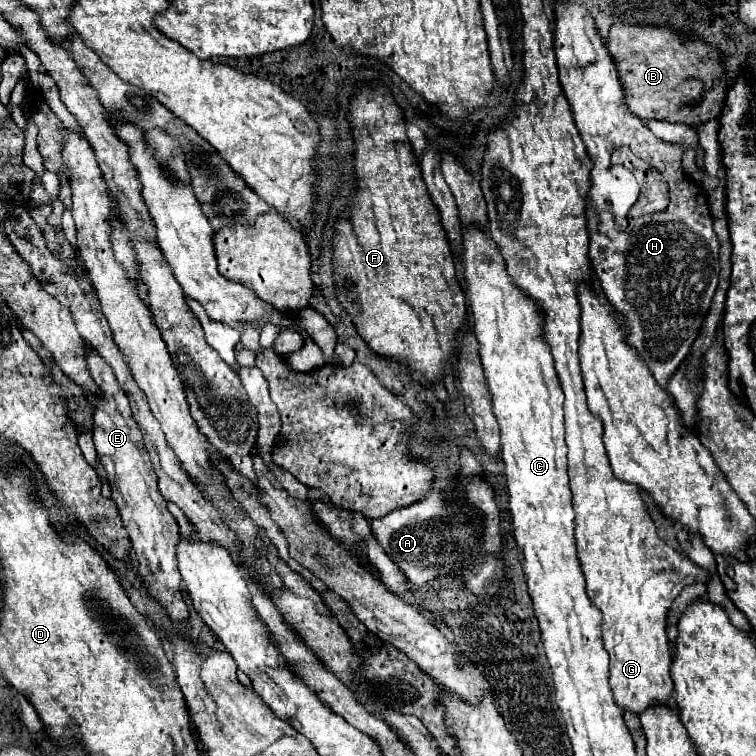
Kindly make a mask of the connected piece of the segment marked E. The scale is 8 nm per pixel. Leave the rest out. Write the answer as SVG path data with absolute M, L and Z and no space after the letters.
M94 348L86 350L86 366L92 380L100 388L98 396L94 396L96 404L94 404L94 414L92 414L94 446L108 474L112 500L116 502L120 510L122 524L128 530L132 550L140 562L138 572L144 578L144 586L148 594L158 598L158 602L168 610L168 614L174 620L186 620L188 606L184 604L184 598L182 598L182 578L178 576L178 568L174 560L174 538L170 536L170 528L174 528L174 518L166 508L166 500L158 492L158 482L150 466L150 456L144 450L142 432L132 420L128 398L122 392L120 384L116 382L112 368Z

